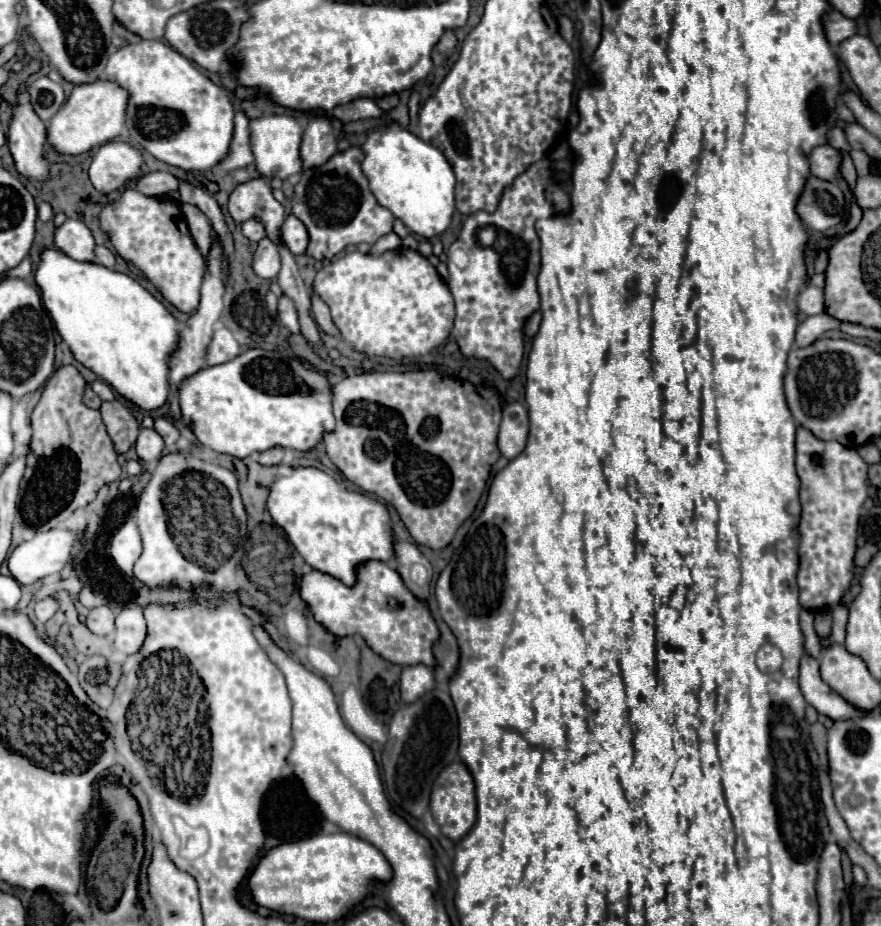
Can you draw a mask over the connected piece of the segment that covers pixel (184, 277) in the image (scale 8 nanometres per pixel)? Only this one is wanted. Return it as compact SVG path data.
M124 188L122 194L102 206L100 210L100 228L110 236L110 242L114 246L114 250L130 264L134 264L146 278L148 282L152 282L152 286L180 312L194 312L200 304L200 284L204 278L204 258L196 246L196 242L192 240L192 234L188 230L186 218L182 214L180 202L168 196L144 196L142 192L134 190L134 188Z

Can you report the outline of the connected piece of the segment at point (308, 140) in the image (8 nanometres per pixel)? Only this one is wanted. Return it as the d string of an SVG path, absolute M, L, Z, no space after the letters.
M312 118L304 130L304 142L300 144L300 160L304 170L318 168L336 154L336 136L326 118Z

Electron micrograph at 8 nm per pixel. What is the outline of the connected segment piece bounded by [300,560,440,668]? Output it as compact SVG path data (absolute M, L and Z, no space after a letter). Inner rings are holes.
M368 560L356 568L356 584L346 586L330 574L312 570L300 578L300 598L312 610L314 620L334 636L362 636L384 660L400 666L436 666L432 644L440 636L438 626L424 602L416 602L400 582L400 574L386 562Z

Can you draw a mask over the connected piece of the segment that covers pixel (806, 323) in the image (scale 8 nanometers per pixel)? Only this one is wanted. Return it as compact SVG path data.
M818 314L818 316L808 316L806 320L802 320L796 328L796 346L804 348L810 346L814 340L818 340L822 336L822 332L832 328L832 318L828 314Z

